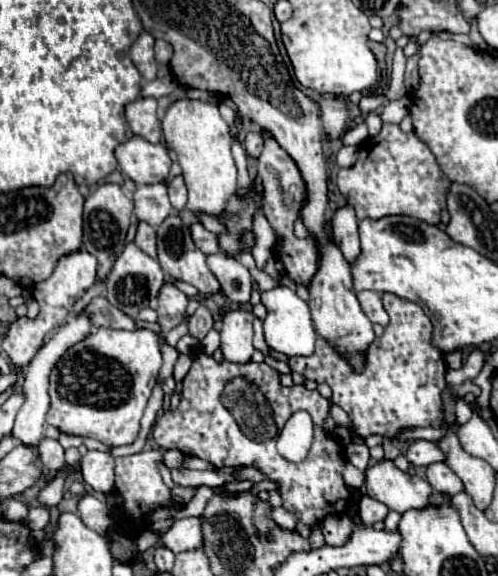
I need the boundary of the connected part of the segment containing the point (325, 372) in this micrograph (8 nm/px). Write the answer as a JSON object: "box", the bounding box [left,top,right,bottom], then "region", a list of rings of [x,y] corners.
{"box":[290,293,446,439],"region":[[[392,293],[382,295],[390,323],[384,333],[368,347],[368,365],[364,373],[354,373],[346,359],[318,337],[316,351],[310,357],[290,357],[290,369],[316,383],[326,383],[332,389],[332,401],[340,405],[352,419],[354,433],[370,437],[380,433],[392,439],[402,427],[442,425],[442,391],[446,389],[446,361],[432,345],[432,323],[414,301],[400,299]]]}

